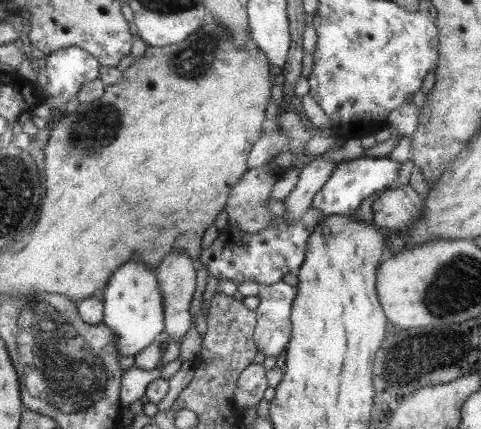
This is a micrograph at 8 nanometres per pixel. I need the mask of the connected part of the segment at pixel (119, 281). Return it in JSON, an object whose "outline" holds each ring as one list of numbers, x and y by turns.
{"outline":[[141,260,122,265,104,288,102,322,116,335,119,356,135,356,164,337,163,297,154,270]]}

